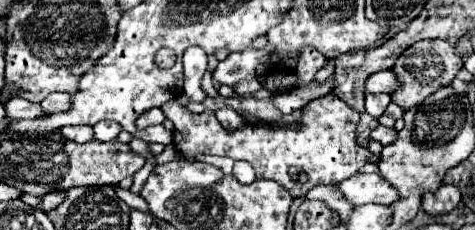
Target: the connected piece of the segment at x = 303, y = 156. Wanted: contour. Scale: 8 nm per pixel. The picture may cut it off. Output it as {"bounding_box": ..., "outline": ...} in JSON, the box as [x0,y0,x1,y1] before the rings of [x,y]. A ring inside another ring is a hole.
{"bounding_box":[162,101,376,197],"outline":[[[170,101],[162,107],[162,111],[174,123],[174,147],[186,159],[192,161],[194,155],[206,153],[206,155],[224,155],[224,157],[230,157],[234,161],[238,161],[238,159],[248,161],[254,167],[258,179],[272,179],[272,181],[280,183],[282,187],[286,187],[286,191],[290,191],[290,195],[294,195],[294,197],[304,197],[312,187],[322,185],[322,183],[324,185],[338,185],[342,179],[348,179],[350,175],[354,175],[362,165],[376,163],[374,155],[368,149],[356,145],[356,139],[354,139],[356,135],[352,131],[338,131],[338,127],[336,129],[328,127],[328,125],[344,125],[344,119],[340,123],[328,123],[326,107],[308,107],[308,109],[304,109],[296,129],[292,129],[292,127],[286,127],[286,129],[284,127],[272,127],[272,125],[266,125],[266,123],[246,123],[236,131],[224,129],[218,123],[214,111],[210,111],[210,109],[206,109],[204,113],[192,113],[188,107],[182,107],[180,103]]]}

